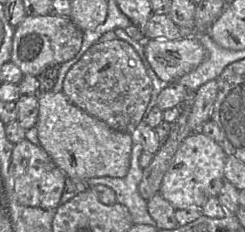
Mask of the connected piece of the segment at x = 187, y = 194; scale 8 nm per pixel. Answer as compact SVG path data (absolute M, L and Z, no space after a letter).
M196 132L180 144L172 163L163 177L159 190L161 196L176 210L188 207L203 207L212 197L217 197L225 180L224 166L227 155L221 144Z

